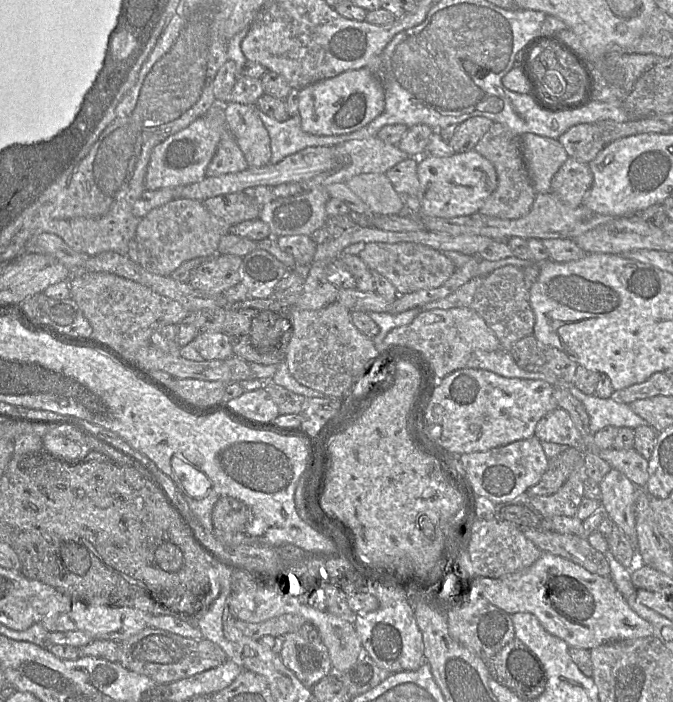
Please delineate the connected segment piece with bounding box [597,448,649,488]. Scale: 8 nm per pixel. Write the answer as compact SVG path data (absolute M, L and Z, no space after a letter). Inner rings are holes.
M634 448L598 450L598 456L606 461L611 469L623 473L635 486L645 488L649 479L648 460Z

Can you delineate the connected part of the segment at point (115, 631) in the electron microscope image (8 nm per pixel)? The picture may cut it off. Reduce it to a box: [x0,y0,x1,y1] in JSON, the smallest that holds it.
[42,600,147,642]

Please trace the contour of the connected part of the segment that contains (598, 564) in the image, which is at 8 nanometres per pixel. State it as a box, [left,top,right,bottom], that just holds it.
[523,530,610,577]

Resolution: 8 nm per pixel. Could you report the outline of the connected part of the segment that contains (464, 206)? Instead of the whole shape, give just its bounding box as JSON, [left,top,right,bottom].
[413,149,498,218]

